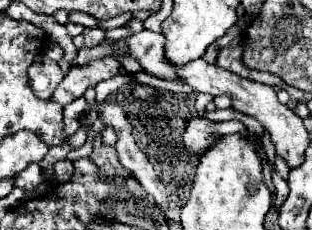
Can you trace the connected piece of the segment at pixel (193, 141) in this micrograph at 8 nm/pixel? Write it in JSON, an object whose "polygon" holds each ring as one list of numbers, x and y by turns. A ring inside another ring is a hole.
{"polygon":[[191,117,185,123,185,133,183,133,183,143,185,143,185,155,199,155,201,151,205,151,213,139,211,135,230,135,248,133,245,125,239,120,223,121,223,123,215,123,209,121,205,117]]}

